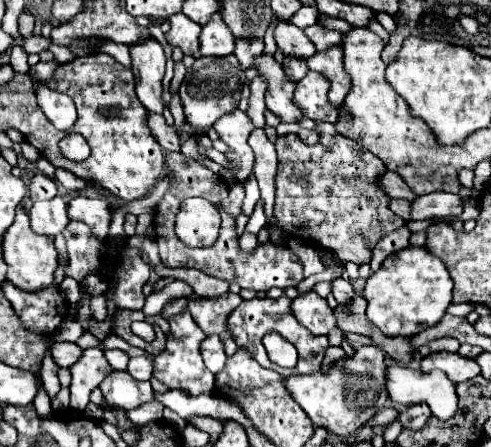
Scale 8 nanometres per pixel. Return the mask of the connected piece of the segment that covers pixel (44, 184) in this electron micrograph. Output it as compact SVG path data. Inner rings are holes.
M36 174L30 180L30 200L48 200L58 194L56 182L44 174Z

